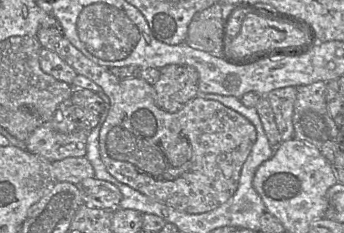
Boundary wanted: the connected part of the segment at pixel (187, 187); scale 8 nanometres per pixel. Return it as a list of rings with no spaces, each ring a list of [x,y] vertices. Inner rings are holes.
[[[40,27],[36,34],[37,39],[39,40],[40,44],[43,48],[47,48],[55,53],[57,53],[67,64],[69,64],[71,67],[74,68],[74,70],[77,72],[77,74],[81,74],[83,76],[86,76],[87,78],[93,80],[96,84],[98,84],[104,92],[108,95],[110,99],[110,109],[108,112],[108,115],[101,127],[100,134],[99,134],[99,149],[100,149],[100,156],[101,159],[106,167],[106,170],[119,182],[126,184],[130,186],[131,188],[139,191],[143,195],[147,196],[151,200],[161,203],[165,206],[171,207],[177,211],[187,213],[187,214],[202,214],[209,211],[212,211],[222,204],[224,204],[228,199],[230,199],[234,193],[236,192],[238,185],[239,185],[239,179],[240,179],[240,173],[242,166],[246,159],[248,158],[253,145],[256,142],[257,139],[257,131],[255,126],[243,115],[240,113],[234,111],[231,108],[228,108],[224,106],[222,103],[211,100],[211,99],[204,99],[201,96],[196,96],[193,99],[191,99],[186,105],[180,109],[177,112],[169,113],[156,104],[156,92],[154,90],[153,85],[149,84],[145,80],[139,77],[134,78],[119,78],[112,74],[108,67],[101,66],[95,62],[93,62],[91,59],[87,58],[80,50],[78,50],[72,43],[64,36],[62,31],[59,31],[54,28],[44,28]],[[184,141],[187,141],[189,143],[189,146],[192,150],[191,158],[186,161],[183,165],[179,167],[174,167],[170,164],[167,158],[167,150],[169,150],[169,147],[174,147],[176,144],[181,143],[184,146]]]

